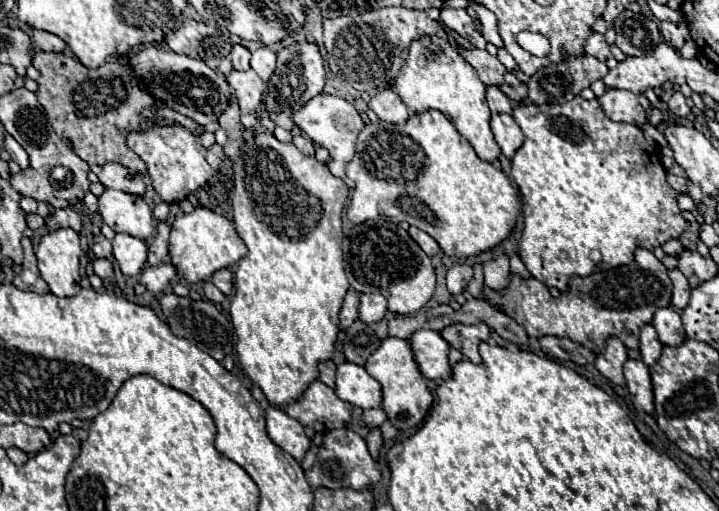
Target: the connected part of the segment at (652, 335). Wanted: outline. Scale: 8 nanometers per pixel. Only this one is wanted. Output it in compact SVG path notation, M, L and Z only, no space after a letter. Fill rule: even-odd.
M644 325L642 327L642 333L640 333L640 353L642 353L642 361L652 367L660 359L662 347L664 345L660 343L656 329L652 325Z

